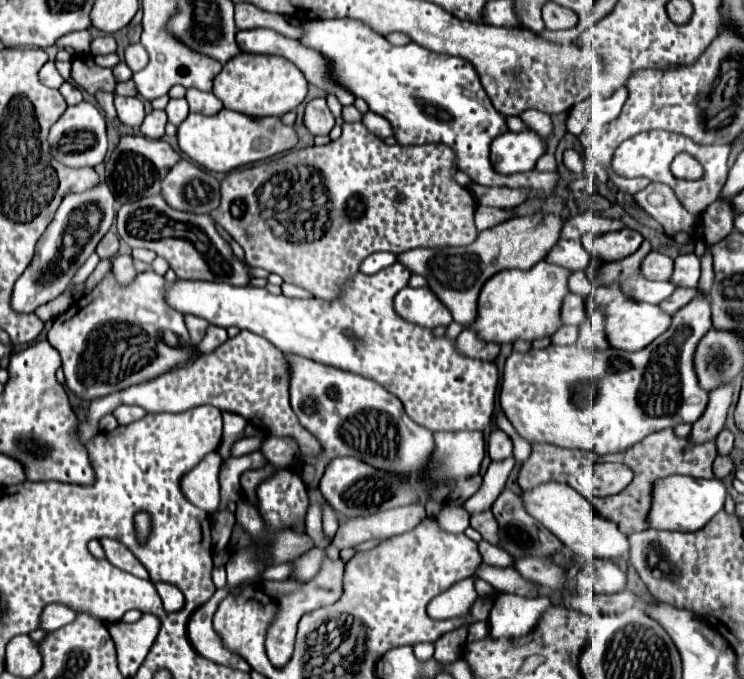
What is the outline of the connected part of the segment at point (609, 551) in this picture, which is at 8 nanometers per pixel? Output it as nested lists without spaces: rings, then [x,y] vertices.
[[[549,481],[549,483],[523,491],[521,499],[523,499],[525,511],[531,517],[535,517],[541,525],[545,525],[555,537],[559,537],[561,543],[567,545],[575,555],[581,555],[585,559],[587,557],[599,557],[599,559],[623,557],[623,559],[627,559],[627,555],[629,555],[627,535],[619,533],[619,529],[611,521],[603,521],[591,507],[591,503],[585,497],[581,497],[575,489],[571,489],[569,485]]]

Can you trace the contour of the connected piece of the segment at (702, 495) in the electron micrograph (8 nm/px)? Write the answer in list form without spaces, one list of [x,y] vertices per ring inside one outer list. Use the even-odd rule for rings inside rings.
[[[669,475],[653,483],[653,501],[647,513],[647,525],[669,531],[697,531],[713,515],[723,509],[727,489],[719,479],[693,479],[685,475]]]

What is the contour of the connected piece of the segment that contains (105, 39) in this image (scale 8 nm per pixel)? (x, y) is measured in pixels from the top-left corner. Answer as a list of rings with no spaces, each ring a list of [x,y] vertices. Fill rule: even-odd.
[[[103,35],[91,41],[91,55],[105,55],[105,53],[115,53],[117,43],[113,35]]]

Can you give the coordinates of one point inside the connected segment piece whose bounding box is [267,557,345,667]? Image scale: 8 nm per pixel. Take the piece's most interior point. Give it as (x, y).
(324, 589)

